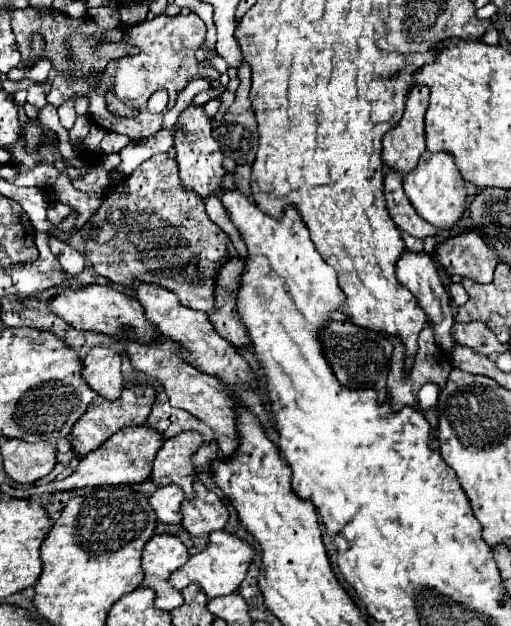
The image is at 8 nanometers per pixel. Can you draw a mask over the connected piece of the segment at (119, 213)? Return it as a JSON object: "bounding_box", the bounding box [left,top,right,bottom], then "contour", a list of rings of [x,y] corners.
{"bounding_box":[85,153,229,312],"contour":[[[157,153],[151,160],[143,162],[125,181],[121,182],[121,192],[111,190],[107,196],[103,196],[103,204],[99,212],[89,220],[95,222],[95,226],[109,220],[117,228],[117,236],[107,244],[97,242],[85,242],[87,246],[87,260],[93,266],[93,270],[99,276],[105,276],[107,280],[121,284],[125,288],[131,288],[135,280],[163,286],[171,292],[175,292],[183,306],[201,310],[201,312],[213,312],[215,310],[215,274],[219,268],[229,260],[229,238],[227,234],[209,220],[205,212],[205,204],[201,198],[191,194],[191,190],[185,190],[179,182],[179,168],[173,158],[166,153]]]}

